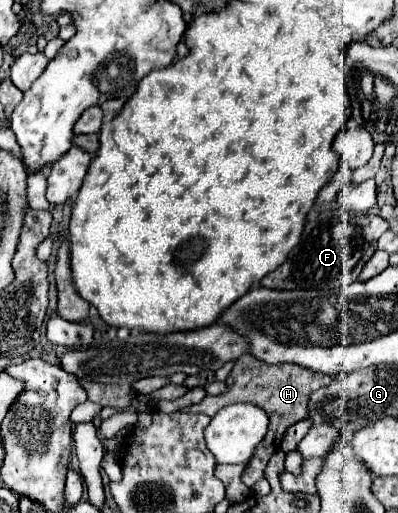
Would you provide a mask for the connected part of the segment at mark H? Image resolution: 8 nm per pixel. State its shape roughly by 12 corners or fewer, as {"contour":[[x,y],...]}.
{"contour":[[245,353],[227,393],[179,409],[213,417],[239,401],[269,413],[269,433],[241,475],[263,479],[287,427],[309,417],[333,375]]}

